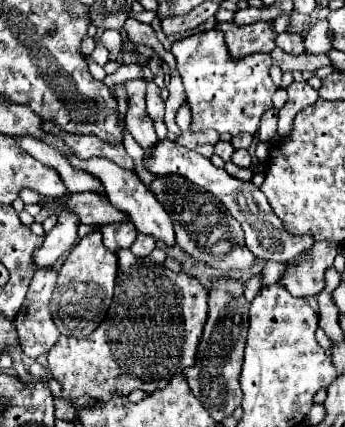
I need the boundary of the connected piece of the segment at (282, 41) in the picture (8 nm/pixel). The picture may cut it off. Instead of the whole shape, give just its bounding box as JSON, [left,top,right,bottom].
[275,32,305,54]

